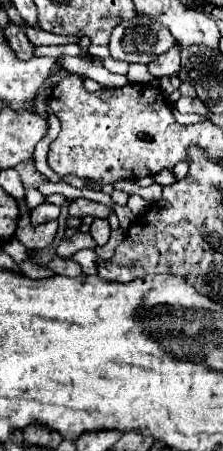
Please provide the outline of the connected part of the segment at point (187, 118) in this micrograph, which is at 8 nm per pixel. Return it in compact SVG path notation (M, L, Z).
M170 103L172 113L175 117L177 123L197 123L199 121L204 121L207 117L198 115L198 114L183 114L179 113L179 111L175 108L174 104Z

